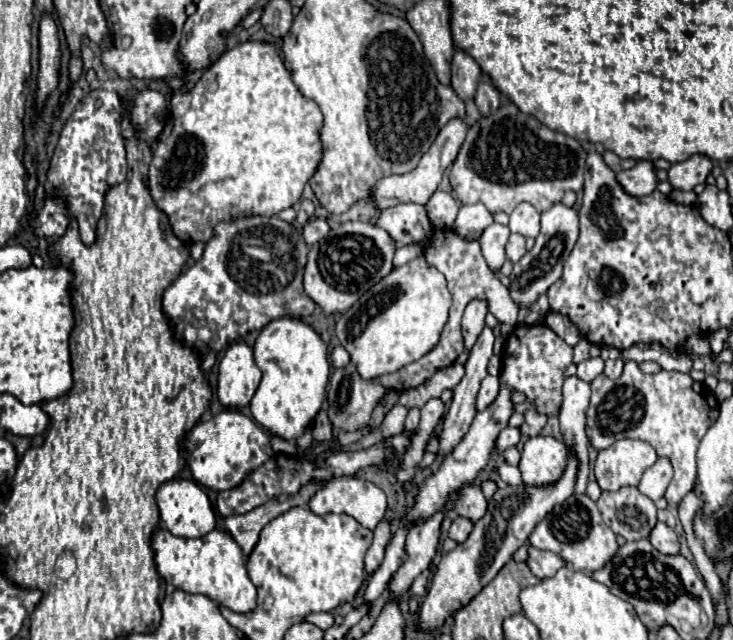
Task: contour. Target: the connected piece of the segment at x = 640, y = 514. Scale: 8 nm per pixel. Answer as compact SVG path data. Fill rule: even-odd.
M622 487L620 491L604 491L598 499L604 523L626 541L648 539L656 525L656 505L636 487Z

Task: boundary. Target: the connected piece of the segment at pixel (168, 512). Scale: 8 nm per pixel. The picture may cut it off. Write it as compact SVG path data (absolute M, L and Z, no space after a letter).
M172 479L164 483L158 493L156 493L158 509L160 509L160 521L162 525L178 537L188 537L188 539L198 539L204 537L208 531L216 529L216 515L212 509L212 503L204 489L188 479Z

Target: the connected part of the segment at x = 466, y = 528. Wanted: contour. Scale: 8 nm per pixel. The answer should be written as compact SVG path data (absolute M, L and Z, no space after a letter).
M458 517L452 521L448 537L454 539L456 543L464 543L470 533L472 533L472 523L468 523L468 519L464 519L464 517Z

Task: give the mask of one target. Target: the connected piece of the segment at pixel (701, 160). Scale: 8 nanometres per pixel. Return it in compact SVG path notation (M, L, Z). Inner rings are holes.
M692 155L682 163L674 163L668 169L668 181L674 189L692 191L696 185L704 183L712 169L712 161L704 155Z

